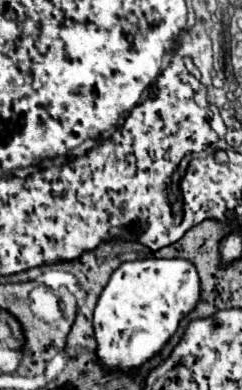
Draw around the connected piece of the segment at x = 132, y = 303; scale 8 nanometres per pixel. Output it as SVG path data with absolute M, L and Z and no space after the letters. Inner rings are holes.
M143 258L123 262L103 288L95 306L93 328L97 340L97 364L105 372L133 374L153 356L157 356L181 320L195 310L201 300L201 280L189 260Z

